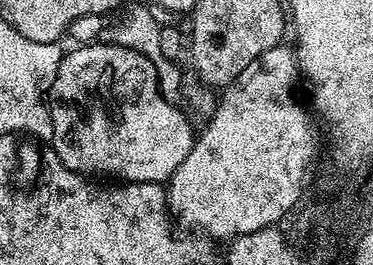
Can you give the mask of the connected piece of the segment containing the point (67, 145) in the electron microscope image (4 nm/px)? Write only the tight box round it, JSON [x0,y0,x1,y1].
[47,41,195,184]

